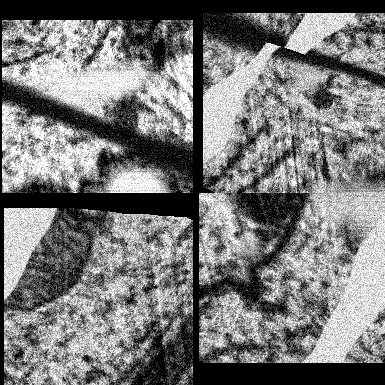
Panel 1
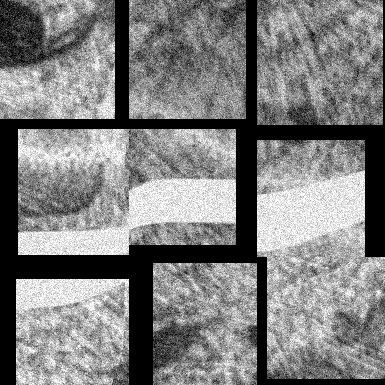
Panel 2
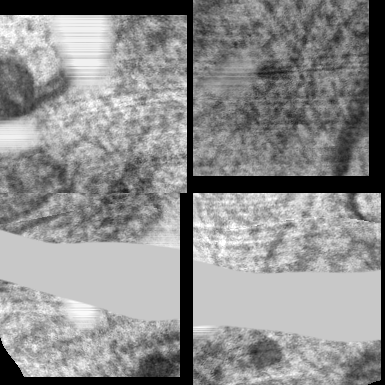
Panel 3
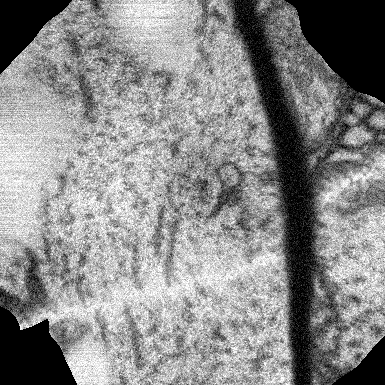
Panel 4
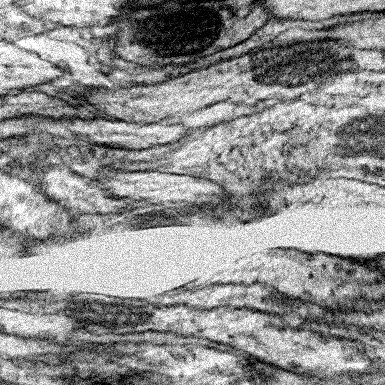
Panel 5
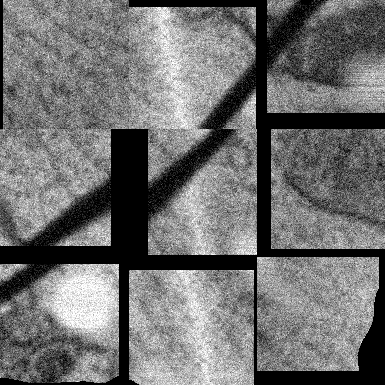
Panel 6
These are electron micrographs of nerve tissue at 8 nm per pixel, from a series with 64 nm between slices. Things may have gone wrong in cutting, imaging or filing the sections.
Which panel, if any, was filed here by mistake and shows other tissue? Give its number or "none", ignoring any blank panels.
5

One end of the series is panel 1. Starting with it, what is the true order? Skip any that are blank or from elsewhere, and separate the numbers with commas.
1, 2, 3, 6, 4

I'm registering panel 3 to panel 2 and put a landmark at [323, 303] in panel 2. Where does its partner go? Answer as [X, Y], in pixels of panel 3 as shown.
[334, 235]

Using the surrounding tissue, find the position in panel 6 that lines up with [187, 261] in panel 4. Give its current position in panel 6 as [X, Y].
[173, 135]

